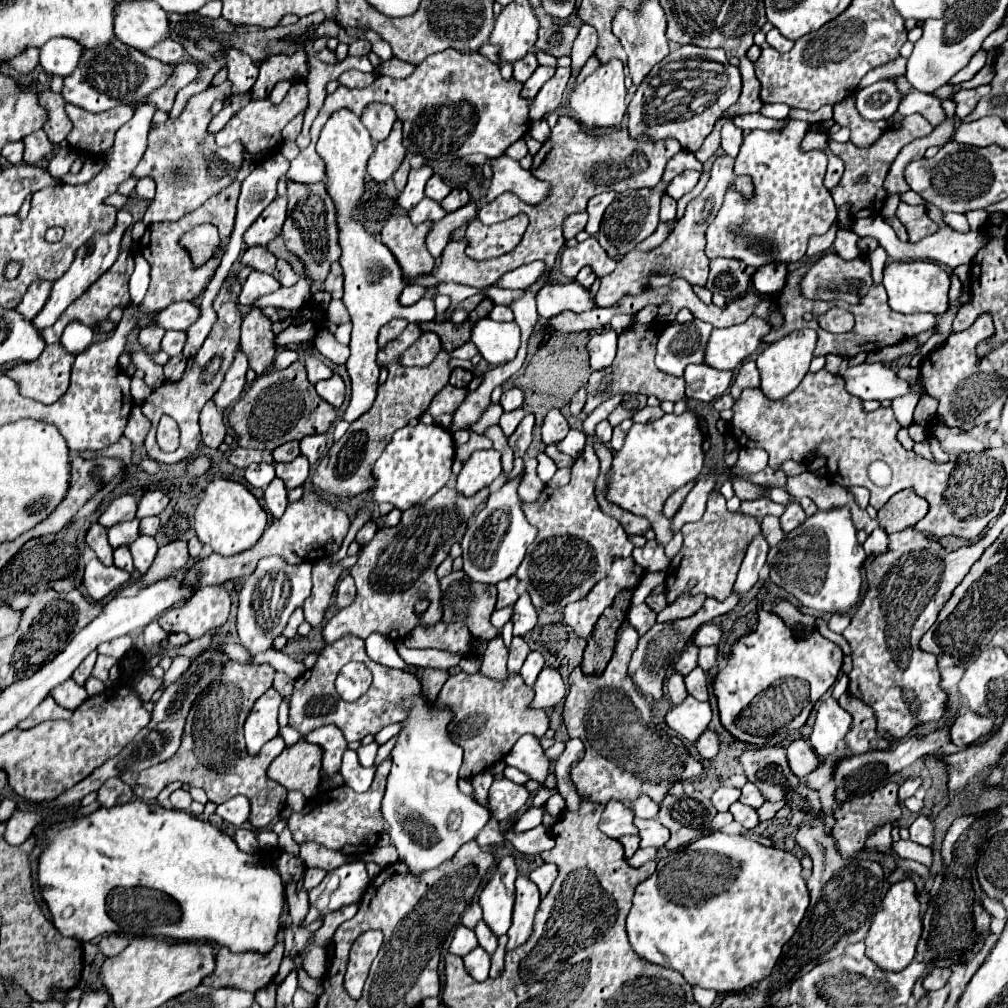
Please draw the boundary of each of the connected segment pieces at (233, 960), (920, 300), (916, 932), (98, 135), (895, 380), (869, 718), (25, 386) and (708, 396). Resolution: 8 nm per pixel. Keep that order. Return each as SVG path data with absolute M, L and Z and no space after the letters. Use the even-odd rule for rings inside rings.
M283 940L271 950L271 954L231 954L227 948L217 952L217 964L213 974L203 978L203 984L211 986L239 986L241 990L255 992L267 986L279 970L283 958Z
M913 260L913 262L891 262L885 266L883 272L883 286L889 296L889 306L893 312L901 314L913 314L913 312L931 312L931 314L943 314L949 304L949 286L951 276L933 262Z
M911 880L897 882L889 888L883 898L881 912L875 914L875 920L867 932L867 958L871 958L881 970L903 970L915 956L917 942L921 938L921 908L915 898L915 884Z
M67 104L67 116L73 122L73 130L67 136L67 142L77 148L77 152L87 152L91 156L103 154L115 138L115 130L123 126L127 120L133 118L133 108L121 104L107 112L87 112L79 110L77 106Z
M859 364L855 368L847 368L843 374L845 386L851 394L859 396L861 400L895 400L899 396L905 396L909 392L915 392L917 396L925 396L925 388L921 382L909 384L901 380L891 368L885 368L883 364Z
M843 694L839 698L841 708L845 708L853 716L853 728L845 736L845 744L849 754L863 754L869 750L875 750L875 742L878 738L878 750L886 750L891 746L877 734L877 720L871 708L867 708L861 700L857 700L851 694Z
M63 344L45 346L43 354L33 362L23 362L9 368L5 374L19 382L19 392L41 404L53 404L67 392L73 354Z
M691 364L687 366L683 378L687 384L687 398L713 402L727 392L733 382L733 372L715 370L707 364Z

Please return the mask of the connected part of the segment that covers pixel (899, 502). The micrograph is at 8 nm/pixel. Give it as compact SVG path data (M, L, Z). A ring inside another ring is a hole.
M901 490L891 496L889 502L877 510L879 526L887 532L901 532L915 526L927 514L927 502L919 498L913 490Z

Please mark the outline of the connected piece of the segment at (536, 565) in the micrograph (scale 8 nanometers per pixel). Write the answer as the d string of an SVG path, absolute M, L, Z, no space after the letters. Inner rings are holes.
M613 396L583 420L587 444L571 468L571 482L559 490L545 488L545 492L535 502L525 504L527 520L539 530L539 534L537 540L527 548L525 560L517 568L515 576L527 584L527 592L537 610L553 614L563 606L583 598L609 572L613 556L625 558L633 552L633 544L629 542L623 526L613 516L607 516L595 498L595 480L599 476L599 458L593 450L597 440L595 428L619 404L621 396Z

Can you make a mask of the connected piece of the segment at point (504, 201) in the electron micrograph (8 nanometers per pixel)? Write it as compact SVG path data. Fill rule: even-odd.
M559 116L557 126L551 130L551 140L543 146L541 156L533 158L531 172L539 180L547 180L553 186L551 198L547 202L541 202L539 206L527 206L515 198L515 194L505 192L495 198L493 202L487 202L479 210L479 220L485 224L495 224L511 218L513 214L527 214L529 226L523 236L523 242L509 254L503 254L501 258L493 258L487 262L475 262L465 256L465 240L455 240L445 246L441 262L437 264L437 270L429 274L427 278L419 278L419 286L433 286L437 282L459 282L475 288L487 288L495 284L505 272L515 270L523 264L529 264L533 260L545 260L547 270L553 268L559 252L565 246L563 236L563 220L571 214L585 212L587 202L597 196L603 190L639 190L639 188L653 188L661 182L667 162L681 150L679 142L675 140L663 140L663 142L631 142L627 138L627 130L603 130L603 134L585 134L585 130L579 128L579 124L569 116ZM537 160L541 160L541 166L537 166Z

